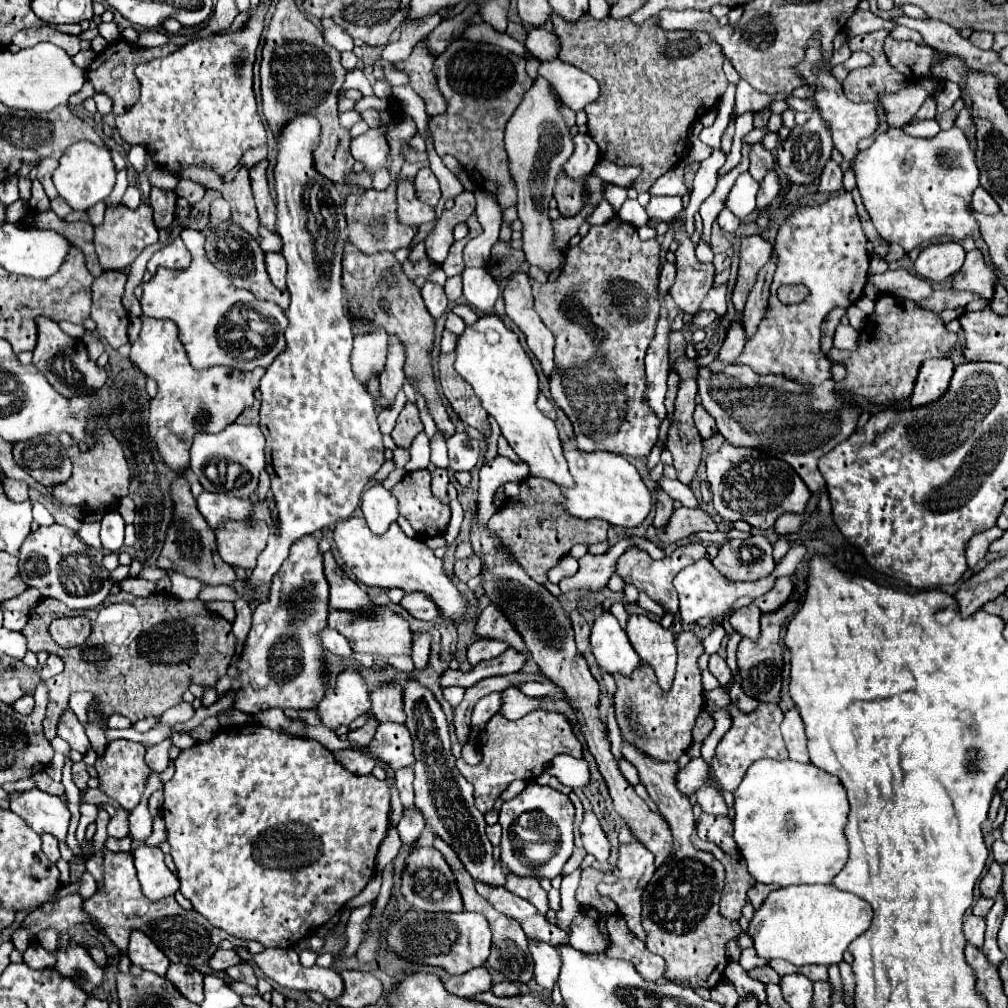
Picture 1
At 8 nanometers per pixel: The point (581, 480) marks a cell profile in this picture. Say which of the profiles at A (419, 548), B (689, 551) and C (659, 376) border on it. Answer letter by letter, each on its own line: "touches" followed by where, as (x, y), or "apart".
A: apart
B: apart
C: apart

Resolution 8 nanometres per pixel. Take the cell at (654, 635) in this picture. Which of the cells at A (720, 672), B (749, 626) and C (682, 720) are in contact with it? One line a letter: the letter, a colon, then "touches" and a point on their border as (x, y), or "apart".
A: apart
B: apart
C: touches (674, 671)

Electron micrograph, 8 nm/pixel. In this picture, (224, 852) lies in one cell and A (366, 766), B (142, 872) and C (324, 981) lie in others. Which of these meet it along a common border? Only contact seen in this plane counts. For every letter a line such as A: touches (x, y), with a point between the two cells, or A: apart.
A: touches (346, 767)
B: touches (178, 880)
C: touches (279, 947)

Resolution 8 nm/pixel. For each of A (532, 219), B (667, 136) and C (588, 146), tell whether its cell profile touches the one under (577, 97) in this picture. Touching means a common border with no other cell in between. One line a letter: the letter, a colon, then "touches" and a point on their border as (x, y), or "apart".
A: touches (551, 87)
B: touches (585, 73)
C: apart

